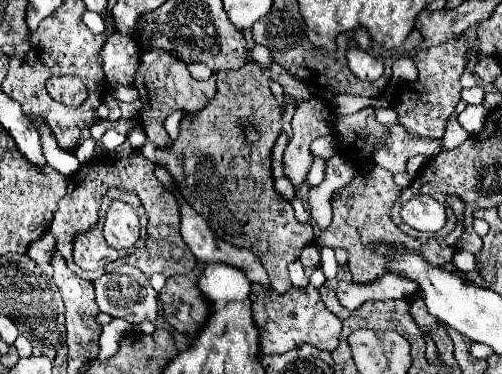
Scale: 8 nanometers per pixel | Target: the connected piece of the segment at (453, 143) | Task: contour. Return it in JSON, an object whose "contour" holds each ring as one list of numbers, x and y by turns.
{"contour":[[453,112,453,114,449,116,449,120,447,120,447,132,445,132,445,136,443,136,443,146,445,146,447,150,453,150,453,148,461,146,467,138,471,138,471,134,459,124,457,112]]}

